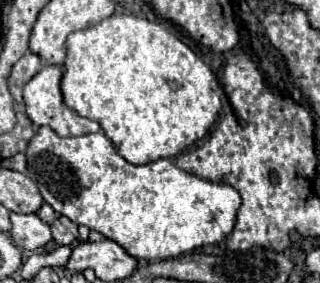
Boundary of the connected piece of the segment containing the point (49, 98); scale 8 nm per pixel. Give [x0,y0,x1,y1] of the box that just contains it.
[24,64,100,136]

